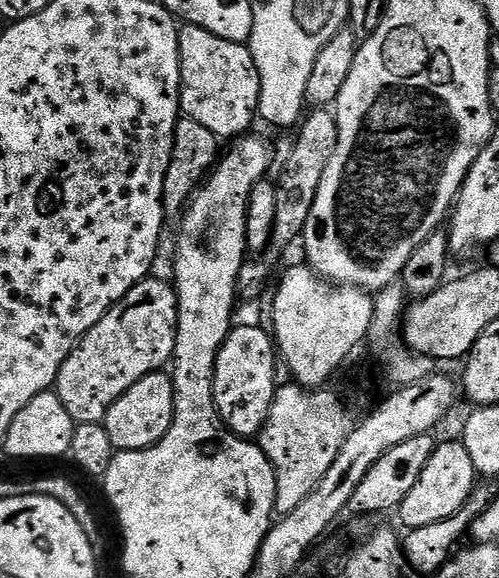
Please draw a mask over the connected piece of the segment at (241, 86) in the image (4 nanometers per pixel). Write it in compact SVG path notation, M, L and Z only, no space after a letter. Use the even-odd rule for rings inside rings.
M189 25L183 26L178 33L178 52L180 53L180 111L183 116L196 125L204 125L208 133L218 140L237 140L245 136L259 118L260 73L252 57L249 46L236 41L224 41L208 29Z

